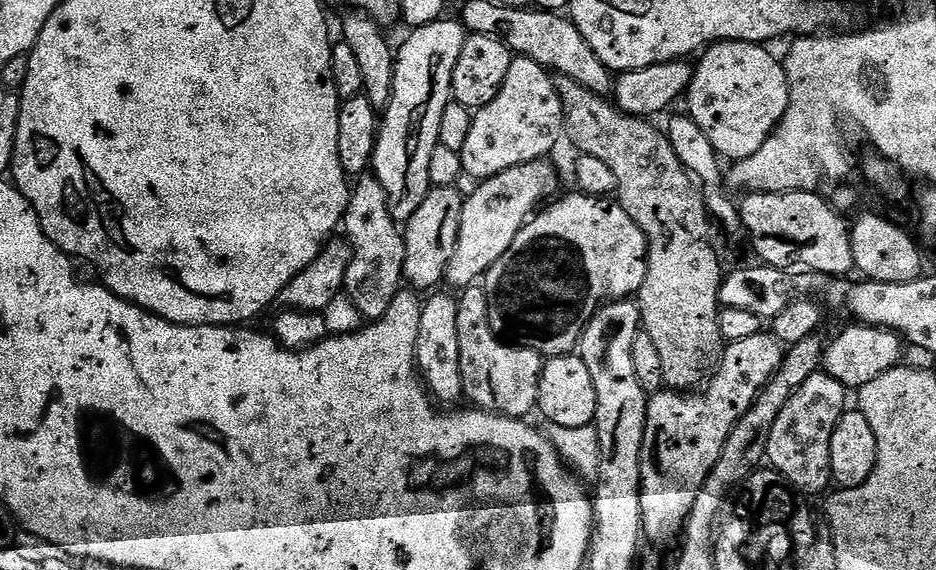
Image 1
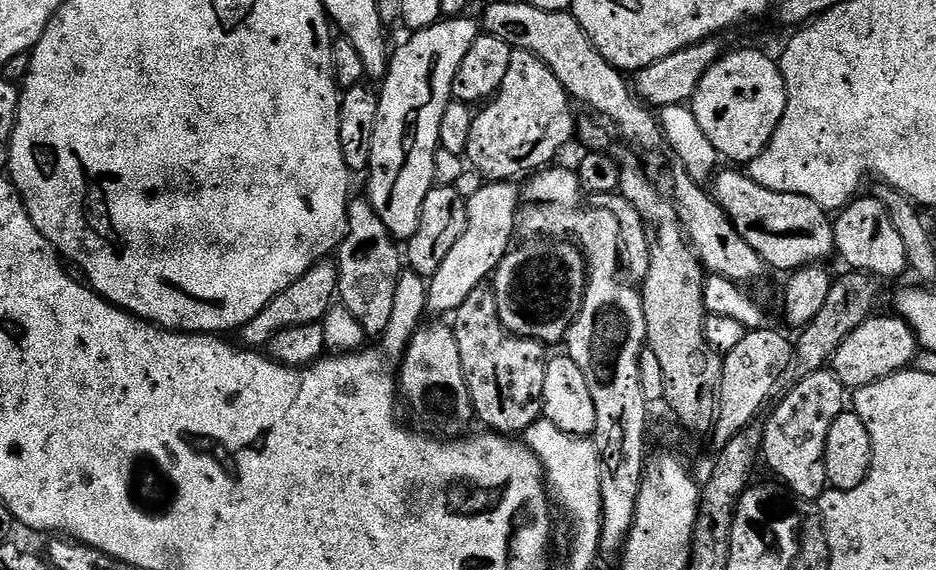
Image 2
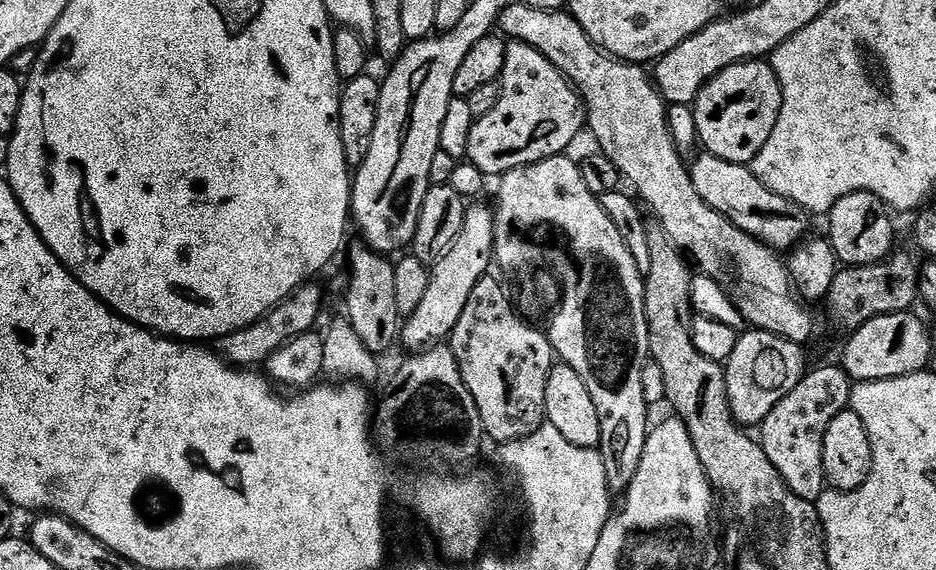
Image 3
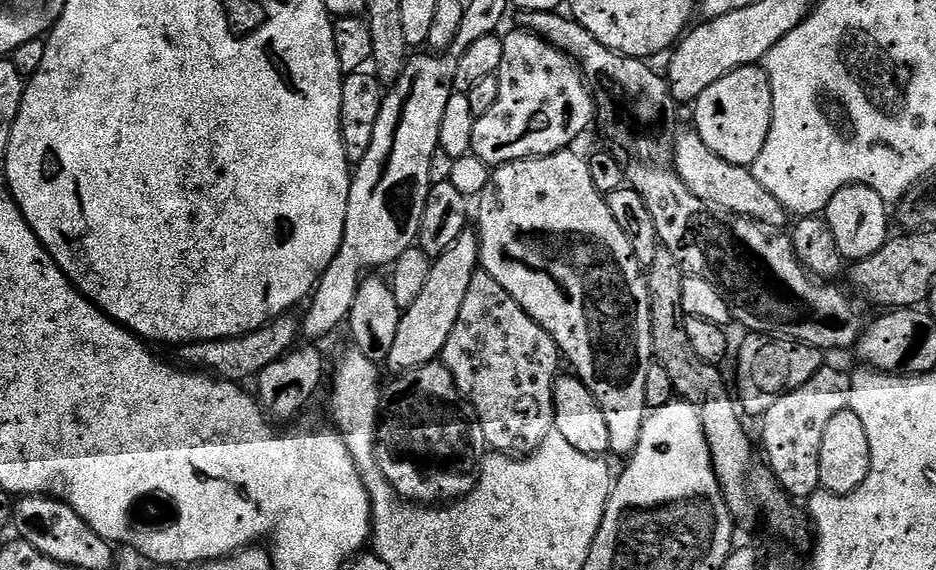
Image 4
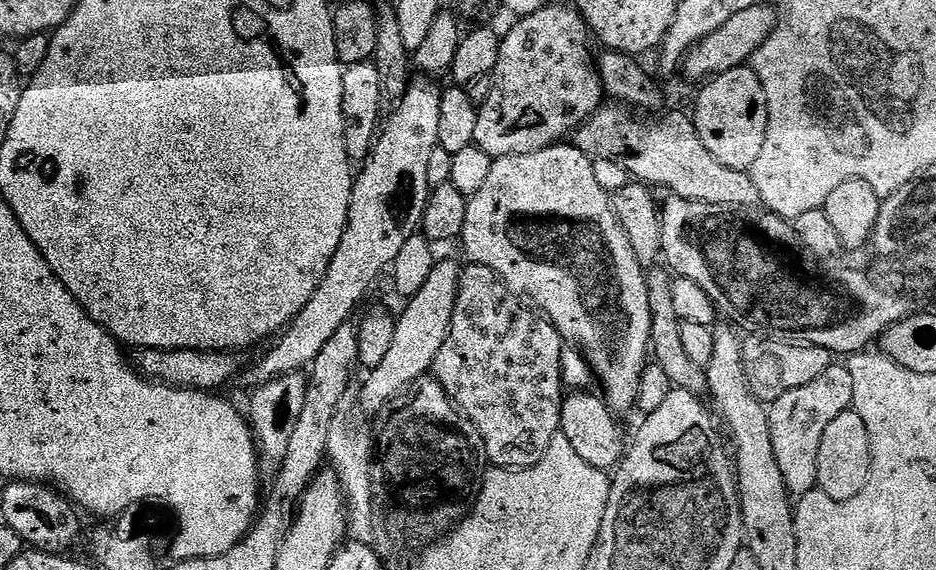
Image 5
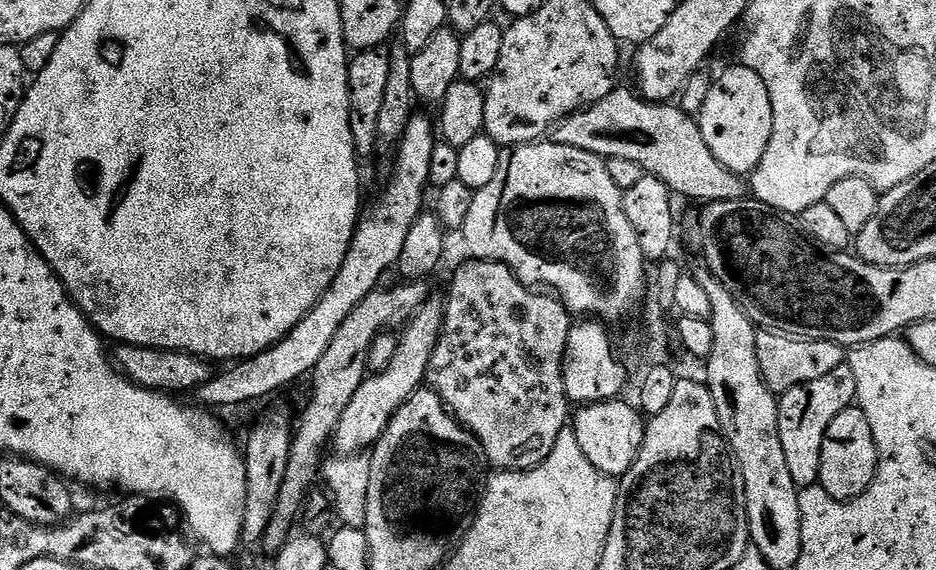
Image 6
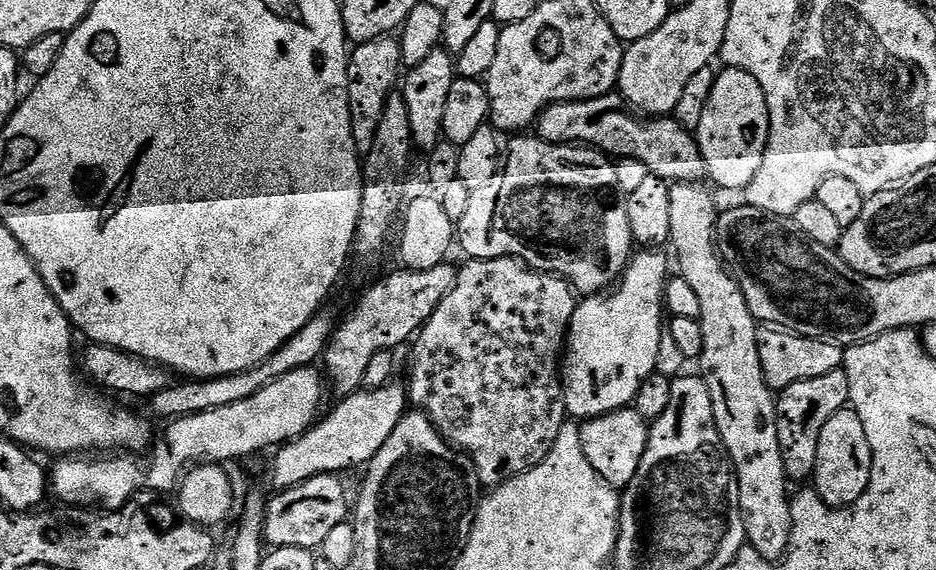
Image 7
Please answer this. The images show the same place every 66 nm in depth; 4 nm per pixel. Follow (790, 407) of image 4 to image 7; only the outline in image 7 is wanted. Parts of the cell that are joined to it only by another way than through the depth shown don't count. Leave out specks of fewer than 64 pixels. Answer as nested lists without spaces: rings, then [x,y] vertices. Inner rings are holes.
[[[843,367],[835,368],[830,374],[822,374],[822,378],[806,378],[802,382],[794,382],[794,386],[783,389],[776,396],[776,425],[778,426],[778,446],[782,450],[782,462],[789,481],[813,479],[818,462],[818,438],[822,435],[822,426],[838,414],[838,410],[849,407],[850,378]]]

